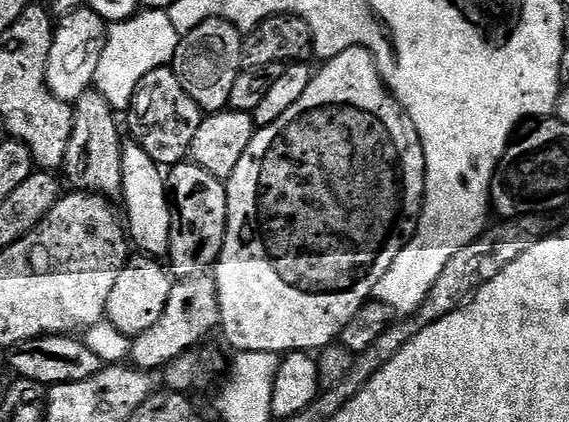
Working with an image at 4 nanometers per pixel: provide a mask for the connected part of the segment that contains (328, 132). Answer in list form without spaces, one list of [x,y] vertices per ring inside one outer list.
[[[347,48],[342,50],[333,60],[323,65],[324,69],[313,75],[310,86],[306,86],[306,94],[278,118],[278,122],[270,122],[270,126],[257,128],[252,135],[250,146],[246,146],[246,154],[234,166],[234,174],[226,181],[228,190],[228,225],[224,235],[224,245],[220,251],[220,259],[214,265],[214,279],[218,290],[218,306],[220,307],[219,331],[224,331],[228,344],[236,352],[289,352],[315,353],[328,347],[339,337],[342,326],[358,314],[358,310],[375,293],[376,281],[382,278],[386,270],[390,270],[390,262],[398,258],[401,248],[408,243],[410,234],[415,233],[417,212],[424,202],[424,167],[426,158],[422,150],[422,142],[418,138],[418,130],[414,130],[414,122],[404,113],[404,107],[393,98],[371,54],[364,48]]]

